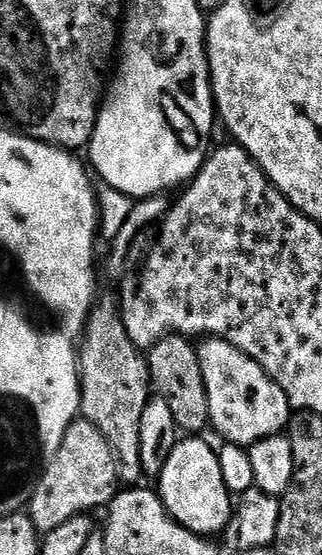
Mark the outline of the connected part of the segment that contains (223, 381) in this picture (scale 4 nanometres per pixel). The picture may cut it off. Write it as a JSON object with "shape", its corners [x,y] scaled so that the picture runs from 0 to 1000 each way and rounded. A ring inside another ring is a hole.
{"shape":[[[643,607],[615,620],[624,679],[649,715],[649,762],[708,800],[776,807],[783,798],[863,784],[904,760],[910,735],[885,708],[748,629],[696,611]]]}

